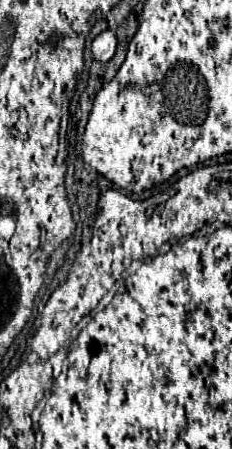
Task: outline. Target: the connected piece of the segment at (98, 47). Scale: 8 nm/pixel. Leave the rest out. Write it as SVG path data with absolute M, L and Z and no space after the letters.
M111 30L101 32L101 34L93 40L93 44L91 44L91 50L93 50L95 60L99 60L99 62L109 62L109 60L113 58L113 54L115 54L115 46L117 46L115 32L111 32Z

